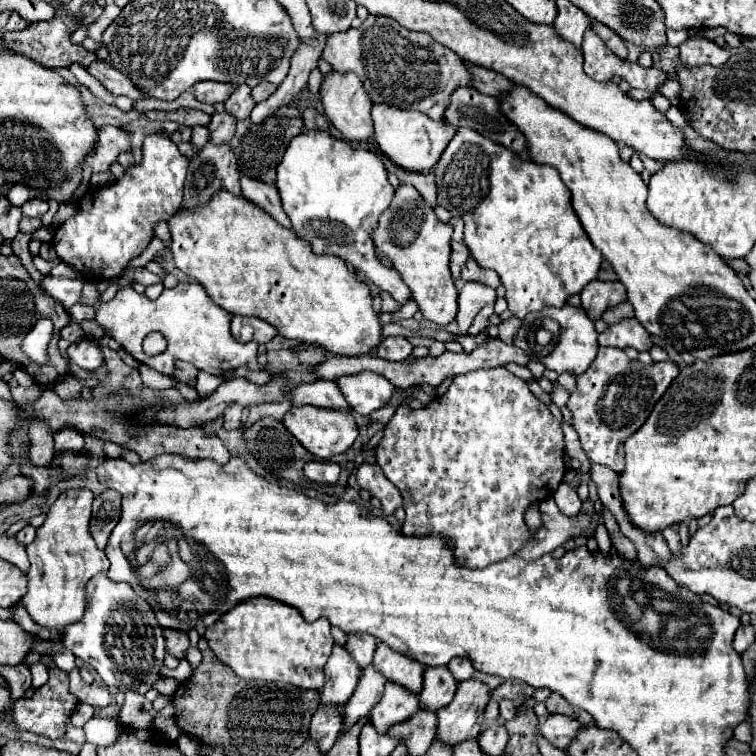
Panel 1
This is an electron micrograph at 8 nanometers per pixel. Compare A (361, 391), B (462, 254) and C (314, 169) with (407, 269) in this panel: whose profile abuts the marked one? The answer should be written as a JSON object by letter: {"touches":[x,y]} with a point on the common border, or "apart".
{"A":"apart","B":{"touches":[449,262]},"C":{"touches":[378,224]}}

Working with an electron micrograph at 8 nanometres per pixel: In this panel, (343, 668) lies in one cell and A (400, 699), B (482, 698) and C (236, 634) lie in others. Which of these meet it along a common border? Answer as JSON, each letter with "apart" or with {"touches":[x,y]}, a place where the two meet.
{"A":"apart","B":"apart","C":{"touches":[325,665]}}

